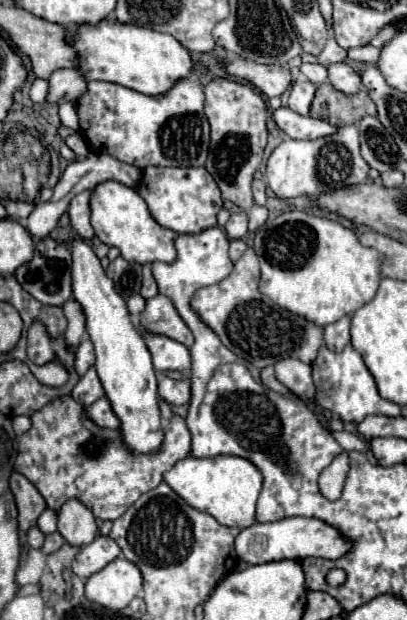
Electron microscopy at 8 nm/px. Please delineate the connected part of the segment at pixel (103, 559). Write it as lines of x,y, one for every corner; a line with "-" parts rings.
97,537
93,543
81,547
73,561
73,573
79,577
91,577
93,573
101,571
107,563
117,559
121,555
119,545
111,537

